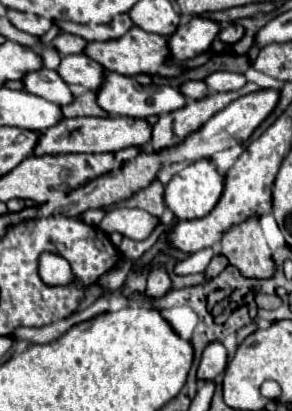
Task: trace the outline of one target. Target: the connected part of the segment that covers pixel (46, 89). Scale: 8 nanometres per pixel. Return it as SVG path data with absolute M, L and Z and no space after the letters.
M43 68L43 70L35 70L31 74L25 74L23 84L29 94L41 96L57 106L65 106L73 100L69 86L61 80L61 76L55 70Z

